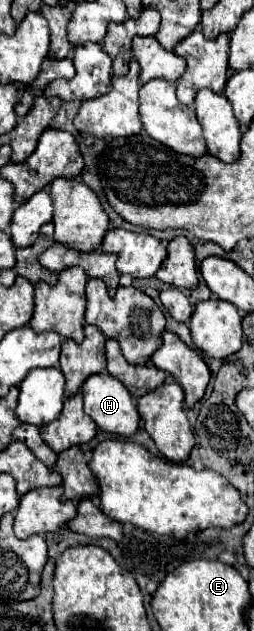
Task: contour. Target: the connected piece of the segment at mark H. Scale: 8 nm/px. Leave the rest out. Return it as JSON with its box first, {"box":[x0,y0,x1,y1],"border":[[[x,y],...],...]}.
{"box":[81,373,141,437],"border":[[[109,373],[91,375],[81,387],[85,413],[99,429],[121,437],[131,437],[139,429],[141,415],[123,383]]]}

